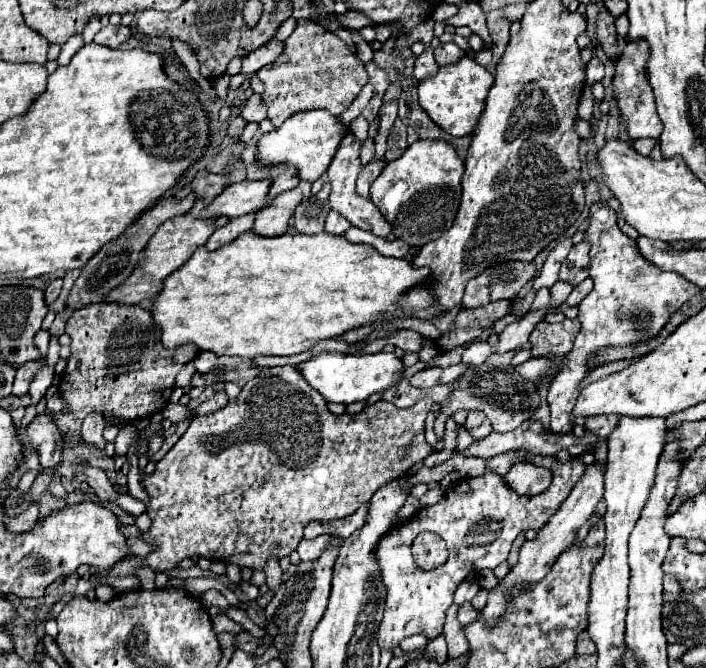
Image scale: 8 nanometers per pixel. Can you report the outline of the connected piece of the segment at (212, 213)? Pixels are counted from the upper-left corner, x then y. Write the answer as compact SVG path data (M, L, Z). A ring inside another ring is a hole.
M266 178L230 184L210 202L206 202L204 198L198 198L188 214L192 214L194 218L202 218L202 220L220 218L220 216L226 216L232 220L232 218L256 212L266 206L268 186L270 182L266 182Z

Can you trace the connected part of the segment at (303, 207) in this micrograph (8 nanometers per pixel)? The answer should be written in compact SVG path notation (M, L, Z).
M324 184L318 194L300 202L300 206L294 212L294 228L300 234L320 234L320 232L324 232L324 218L330 212L328 194L330 194L330 186Z

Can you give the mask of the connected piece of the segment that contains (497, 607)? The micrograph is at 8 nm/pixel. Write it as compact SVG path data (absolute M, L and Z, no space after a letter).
M590 464L584 472L584 476L580 478L580 482L574 486L574 490L570 492L570 496L564 500L564 504L558 508L558 512L552 516L552 520L542 526L538 530L538 538L536 540L526 540L520 548L520 560L518 564L506 574L504 582L500 588L494 588L488 596L488 604L486 608L482 610L486 622L492 626L500 614L504 614L504 608L506 608L506 602L508 602L508 588L514 586L514 582L520 582L520 584L530 584L530 582L538 582L542 580L548 570L552 568L552 564L556 562L556 558L576 540L576 534L578 534L578 528L590 518L590 514L594 512L596 504L602 500L602 468L598 468L596 464Z

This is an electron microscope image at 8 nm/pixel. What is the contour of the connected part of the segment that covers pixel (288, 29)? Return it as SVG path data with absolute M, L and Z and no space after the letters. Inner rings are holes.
M290 17L286 21L284 21L281 26L278 28L274 40L284 41L286 38L292 34L294 28L296 27L296 19Z

